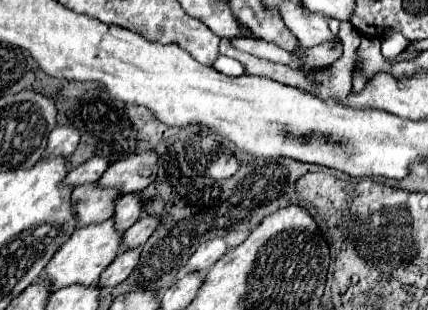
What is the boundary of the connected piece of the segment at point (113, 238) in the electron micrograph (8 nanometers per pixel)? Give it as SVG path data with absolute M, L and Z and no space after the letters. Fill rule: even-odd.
M107 219L99 225L87 225L77 229L71 239L55 253L55 257L49 261L49 265L45 267L45 275L53 281L53 289L61 289L73 283L79 285L93 285L99 281L99 275L113 263L113 259L117 257L119 249L121 249L121 239L123 233L119 233L115 229L115 221Z

